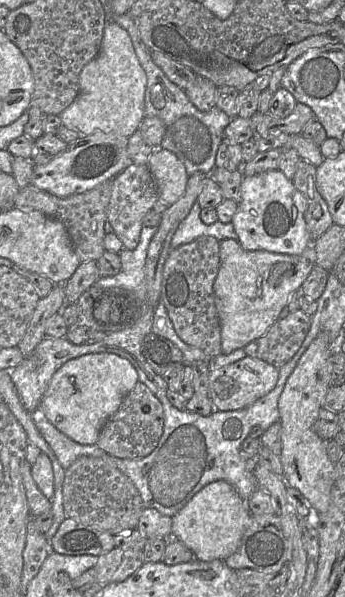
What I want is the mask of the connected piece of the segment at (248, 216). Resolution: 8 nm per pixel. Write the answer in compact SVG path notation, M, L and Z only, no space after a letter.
M269 170L254 176L243 176L240 200L231 223L238 241L247 251L299 255L313 244L305 223L306 200L280 170Z

